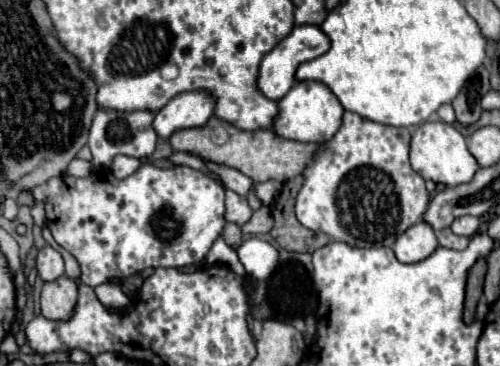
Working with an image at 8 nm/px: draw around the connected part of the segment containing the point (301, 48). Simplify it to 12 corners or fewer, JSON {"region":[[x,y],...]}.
{"region":[[296,26],[260,64],[258,90],[280,100],[296,68],[328,50],[318,26]]}

